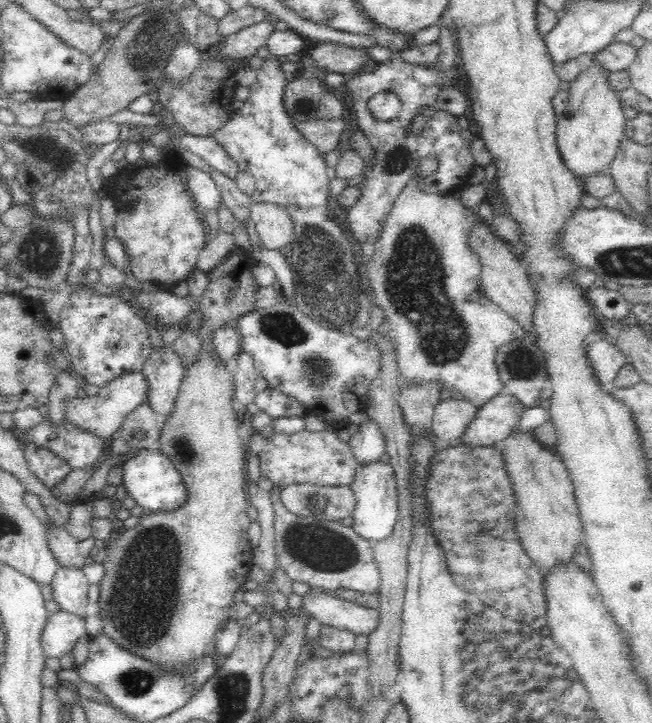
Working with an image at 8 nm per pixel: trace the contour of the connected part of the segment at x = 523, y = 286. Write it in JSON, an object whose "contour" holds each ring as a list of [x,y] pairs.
{"contour":[[[478,219],[471,230],[470,247],[482,265],[481,283],[479,288],[485,292],[486,298],[497,304],[508,316],[512,317],[524,335],[535,340],[535,326],[533,325],[533,310],[536,306],[535,287],[528,280],[527,269],[522,261],[512,253],[511,248],[498,239],[490,230],[489,225]]]}

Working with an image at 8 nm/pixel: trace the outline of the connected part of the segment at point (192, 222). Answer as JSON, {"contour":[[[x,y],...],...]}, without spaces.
{"contour":[[[128,163],[113,178],[105,178],[102,190],[114,198],[117,214],[110,232],[122,243],[133,277],[140,282],[155,283],[166,291],[172,291],[176,284],[186,280],[197,268],[196,257],[206,247],[209,236],[204,231],[206,223],[203,215],[188,193],[182,177],[168,169],[163,178],[156,178],[152,171],[134,169],[134,163]]]}

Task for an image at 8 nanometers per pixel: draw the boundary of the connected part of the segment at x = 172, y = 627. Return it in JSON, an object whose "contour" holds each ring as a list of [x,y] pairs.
{"contour":[[[232,249],[220,262],[216,268],[211,270],[207,275],[209,283],[206,287],[205,294],[202,299],[197,302],[198,308],[202,310],[203,319],[196,327],[199,338],[201,339],[201,351],[197,361],[190,365],[185,371],[184,378],[182,379],[181,385],[179,386],[179,393],[176,397],[174,410],[171,415],[163,423],[161,436],[159,443],[155,449],[162,452],[162,454],[168,456],[168,459],[175,465],[178,473],[181,475],[183,484],[187,491],[187,498],[184,504],[180,508],[176,508],[172,511],[152,511],[149,516],[142,515],[137,526],[134,528],[128,528],[128,530],[121,530],[119,537],[108,543],[105,548],[106,556],[103,558],[103,566],[105,574],[100,583],[98,584],[100,589],[100,597],[98,598],[99,612],[98,615],[102,619],[103,632],[106,636],[110,637],[116,645],[126,649],[126,651],[132,652],[133,655],[142,657],[160,667],[166,667],[166,669],[172,669],[174,673],[185,673],[190,667],[193,667],[194,663],[197,663],[212,646],[216,633],[219,628],[227,623],[229,620],[230,604],[232,604],[232,598],[241,585],[248,580],[248,574],[250,573],[253,565],[253,548],[248,542],[248,528],[250,526],[250,520],[248,519],[248,508],[249,501],[247,498],[247,487],[248,475],[246,472],[246,459],[247,459],[247,447],[242,444],[242,440],[238,437],[238,424],[240,422],[240,415],[234,408],[234,385],[232,384],[232,373],[226,369],[220,361],[216,361],[216,355],[210,351],[210,336],[212,336],[212,330],[214,328],[220,328],[220,326],[234,325],[234,323],[246,312],[253,311],[255,306],[256,292],[259,289],[254,275],[252,275],[252,266],[254,266],[255,259],[247,255],[244,250]]]}

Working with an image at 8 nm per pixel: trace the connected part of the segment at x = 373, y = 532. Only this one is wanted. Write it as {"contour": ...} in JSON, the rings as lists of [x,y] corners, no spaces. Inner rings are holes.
{"contour":[[[376,462],[368,466],[358,466],[355,480],[351,485],[354,491],[356,505],[352,512],[352,530],[356,535],[366,539],[371,544],[387,539],[392,534],[398,519],[398,489],[394,470],[390,464]]]}

